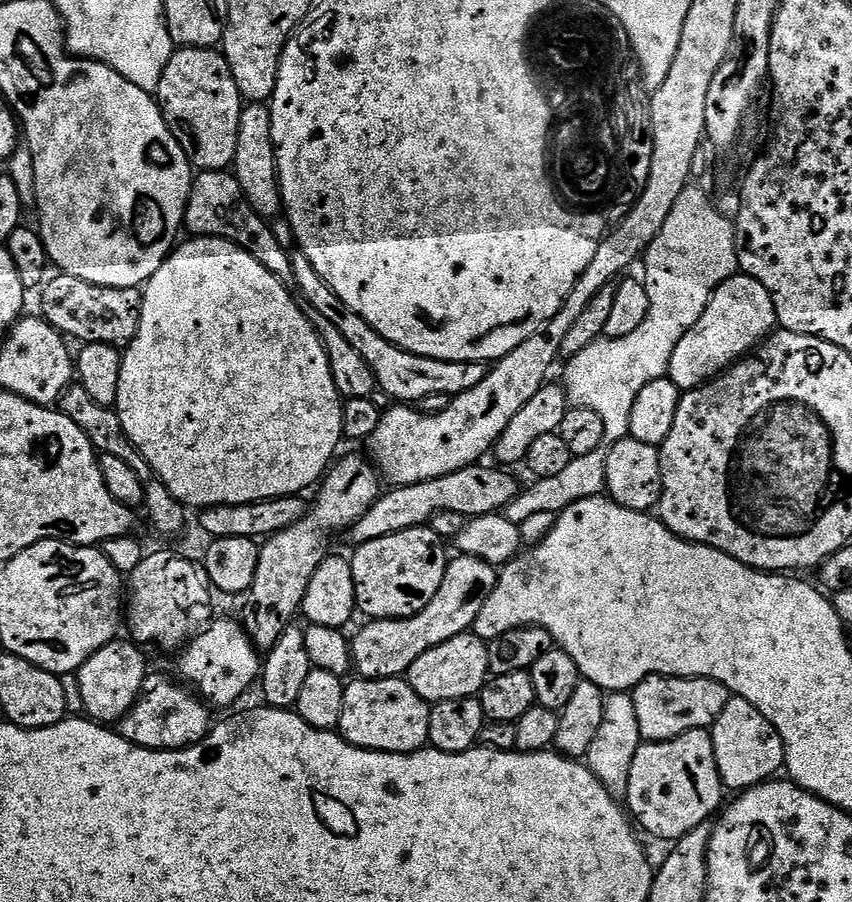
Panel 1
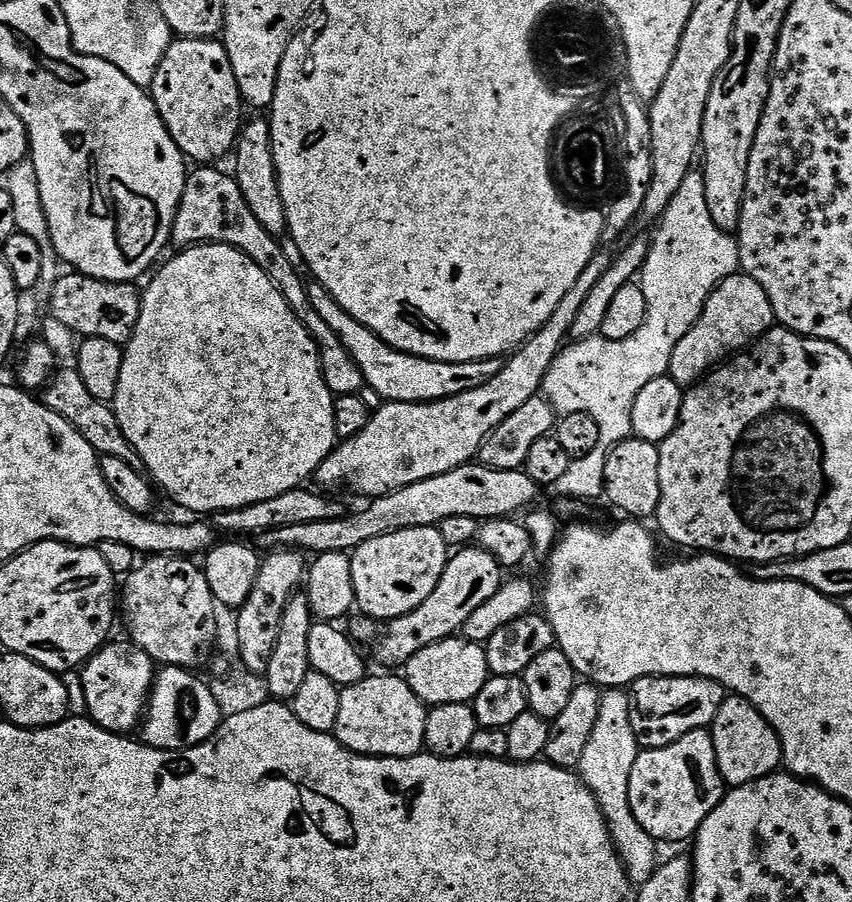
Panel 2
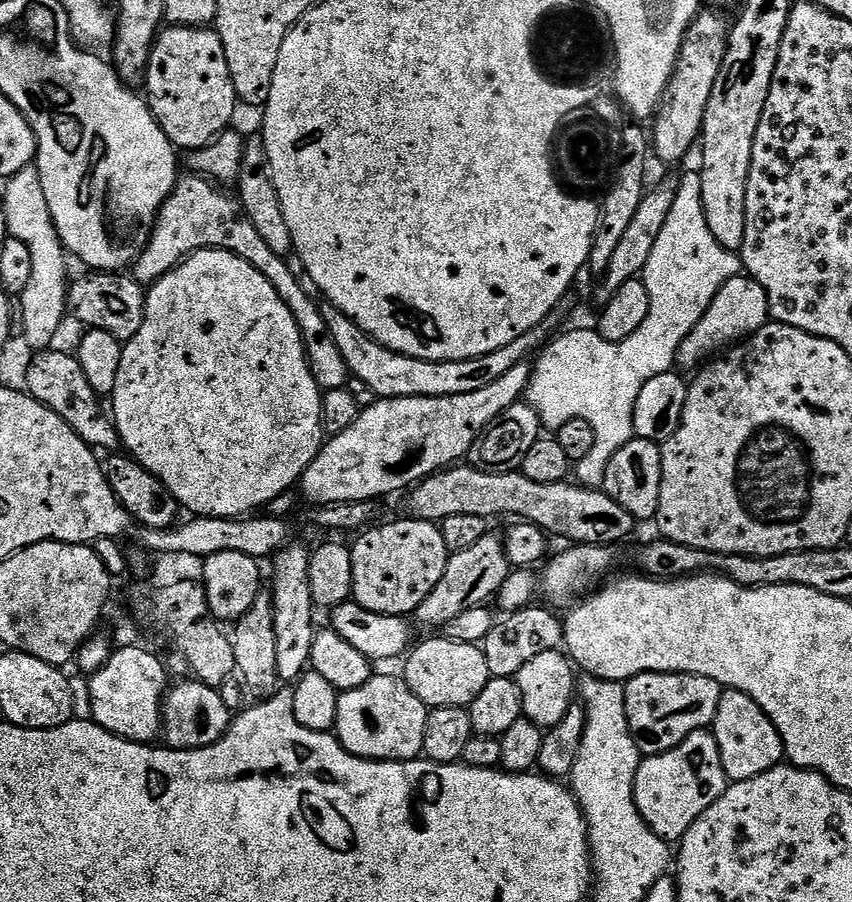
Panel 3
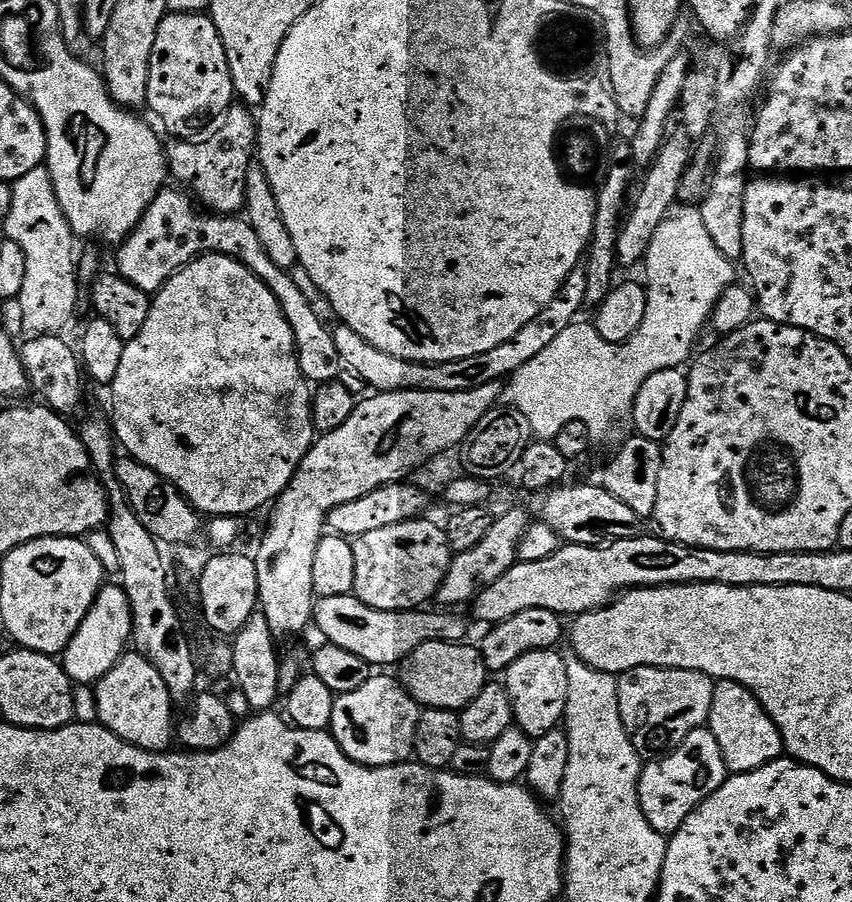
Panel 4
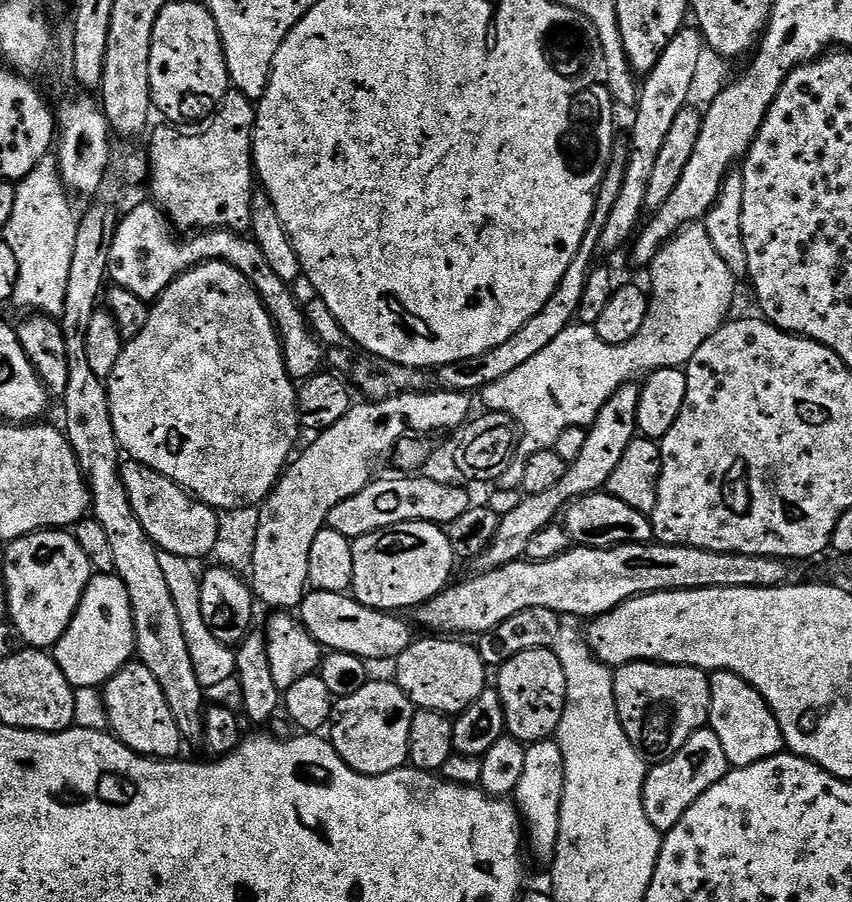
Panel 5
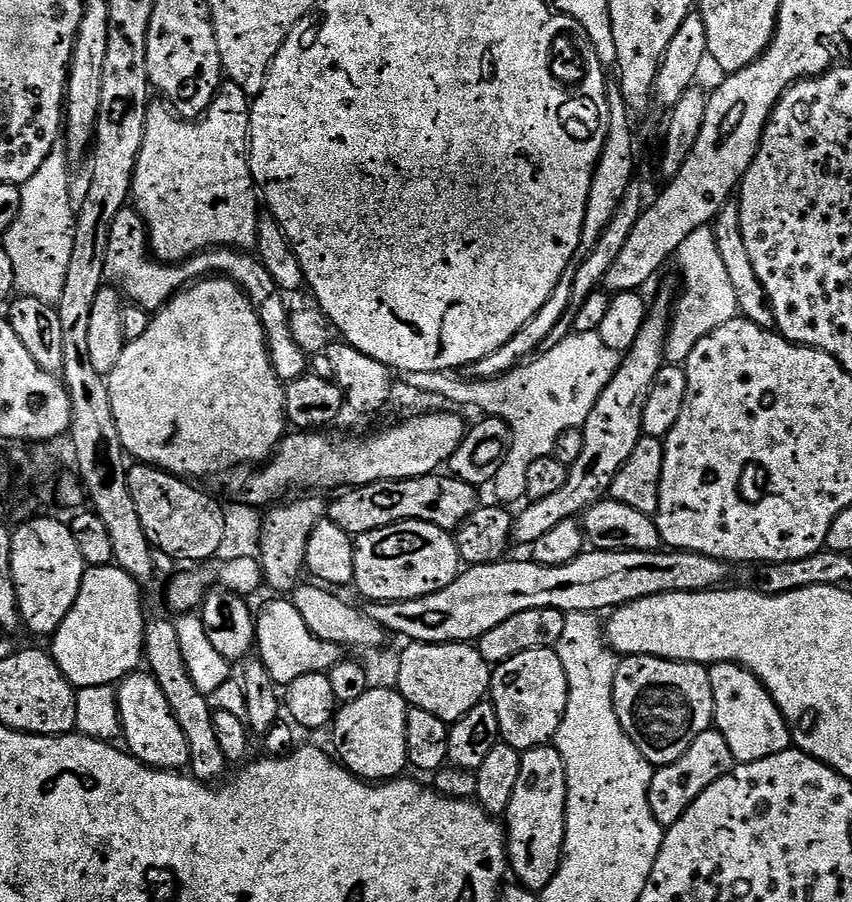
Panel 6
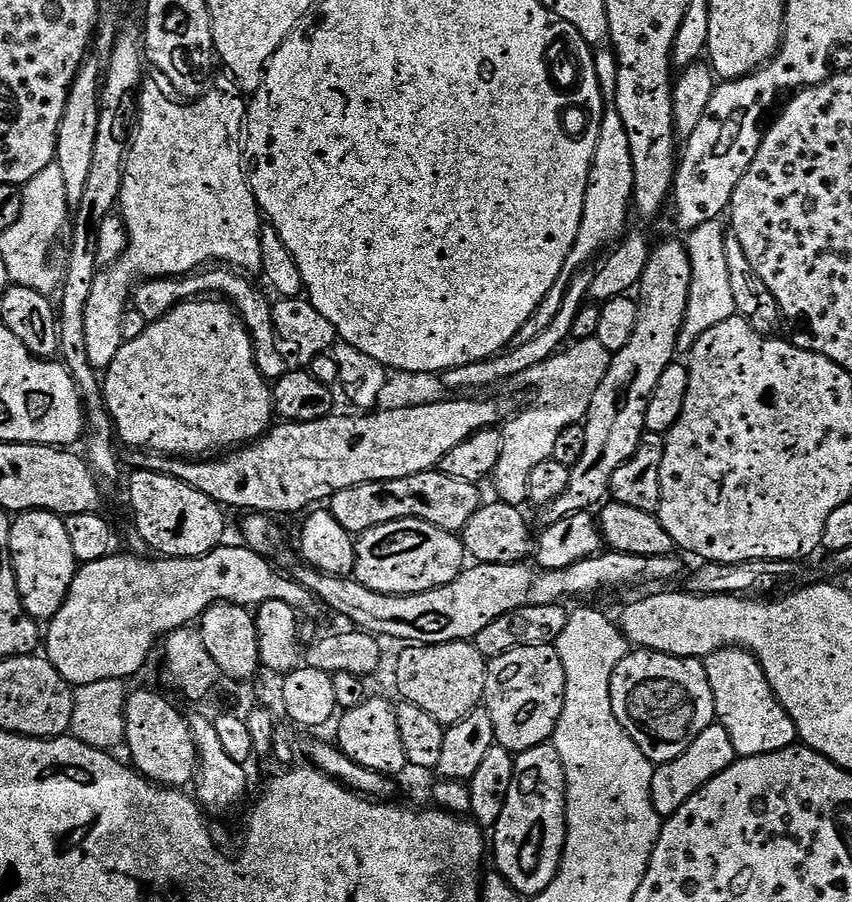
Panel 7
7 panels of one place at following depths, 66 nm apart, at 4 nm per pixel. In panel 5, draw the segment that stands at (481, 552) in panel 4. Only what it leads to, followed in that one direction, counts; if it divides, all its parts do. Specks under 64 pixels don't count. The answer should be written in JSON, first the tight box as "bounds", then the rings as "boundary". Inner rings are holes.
{"bounds":[474,382,641,573],"boundary":[[[636,382],[624,384],[608,399],[598,418],[588,428],[586,446],[582,446],[582,454],[578,454],[574,463],[568,465],[566,478],[562,478],[558,486],[545,490],[542,494],[520,498],[508,513],[505,511],[501,515],[498,534],[494,536],[488,549],[474,561],[475,567],[478,566],[477,569],[481,573],[517,563],[527,553],[538,530],[557,523],[558,517],[572,501],[599,493],[607,485],[610,474],[614,474],[614,469],[622,459],[622,454],[626,454],[626,446],[630,446],[630,442],[638,435],[636,411],[640,401],[640,389],[641,385]]]}

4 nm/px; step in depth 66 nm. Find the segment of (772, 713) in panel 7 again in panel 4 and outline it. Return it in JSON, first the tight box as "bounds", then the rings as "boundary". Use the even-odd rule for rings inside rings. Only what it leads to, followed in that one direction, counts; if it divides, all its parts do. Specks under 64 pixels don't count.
{"bounds":[706,681,785,773],"boundary":[[[715,681],[714,702],[710,702],[706,726],[714,734],[714,738],[718,738],[718,746],[722,746],[722,758],[729,773],[758,770],[785,755],[784,739],[778,726],[770,718],[770,714],[766,714],[755,694],[738,682]]]}

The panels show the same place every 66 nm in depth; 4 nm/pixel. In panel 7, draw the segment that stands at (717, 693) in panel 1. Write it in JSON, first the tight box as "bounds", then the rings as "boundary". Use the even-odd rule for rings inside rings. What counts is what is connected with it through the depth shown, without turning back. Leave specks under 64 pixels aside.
{"bounds":[610,650,716,766],"boundary":[[[647,650],[629,651],[612,675],[610,682],[610,702],[614,706],[614,718],[630,734],[630,738],[646,754],[646,758],[654,766],[659,766],[678,758],[716,720],[714,694],[710,690],[710,678],[706,678],[703,663],[696,658],[668,656],[664,652]]]}

